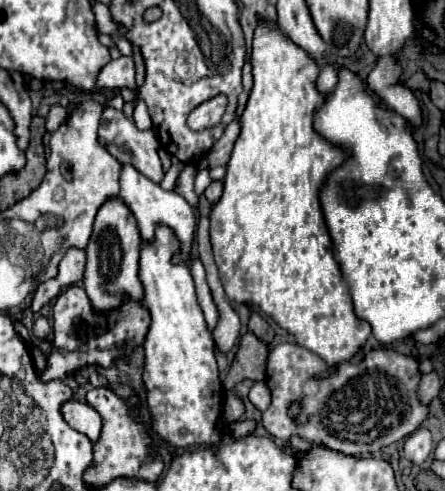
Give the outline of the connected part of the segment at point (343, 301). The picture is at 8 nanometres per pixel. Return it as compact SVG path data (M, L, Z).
M259 22L253 40L253 90L241 116L241 134L235 142L221 200L211 210L211 246L227 298L251 302L295 336L295 342L315 352L329 368L349 362L371 336L371 326L353 312L349 288L341 276L339 264L331 252L331 238L323 222L317 190L329 170L345 162L345 152L331 146L313 130L315 108L321 106L323 94L315 90L319 64L283 36L273 24Z

